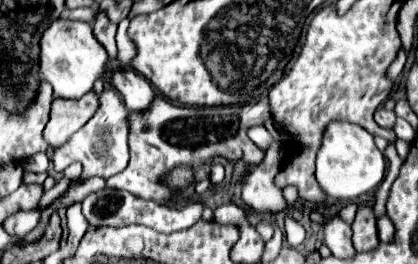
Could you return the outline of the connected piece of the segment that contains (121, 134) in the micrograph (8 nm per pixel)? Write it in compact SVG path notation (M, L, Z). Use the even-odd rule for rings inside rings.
M105 90L99 98L99 108L97 108L95 116L81 130L77 130L65 146L55 150L55 154L53 154L55 170L65 170L69 164L81 162L83 164L83 174L81 174L83 178L101 176L107 180L109 176L121 172L129 160L129 146L127 146L129 114L131 112L127 110L119 92Z

